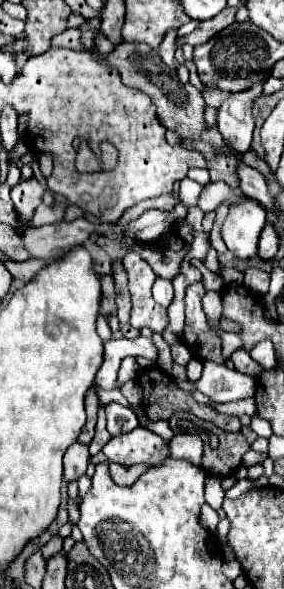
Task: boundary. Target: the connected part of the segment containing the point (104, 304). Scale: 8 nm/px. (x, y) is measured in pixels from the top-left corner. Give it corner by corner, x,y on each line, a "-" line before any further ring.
103,275
101,277
101,285
103,285
103,299
101,299
101,315
109,317
117,311
117,303
115,303
115,283
111,275

